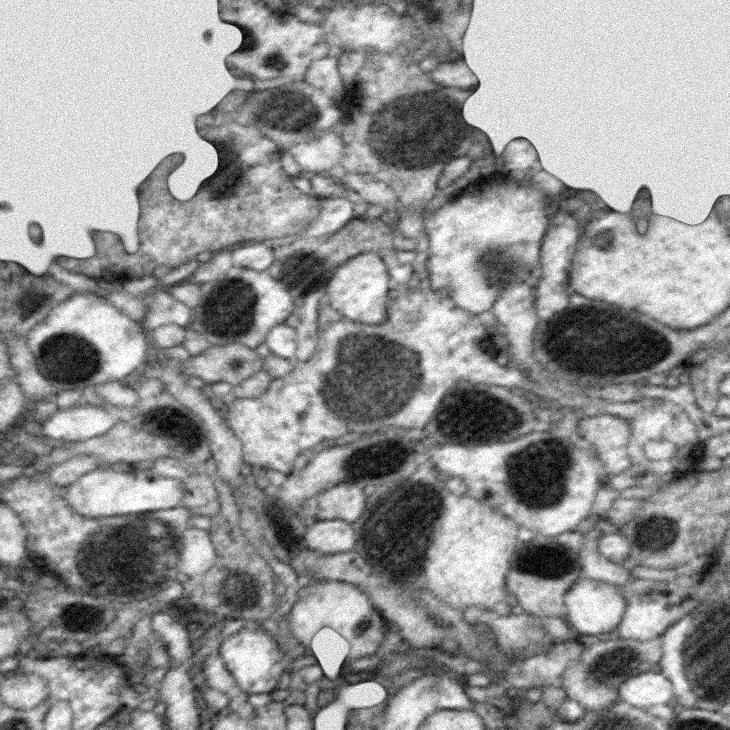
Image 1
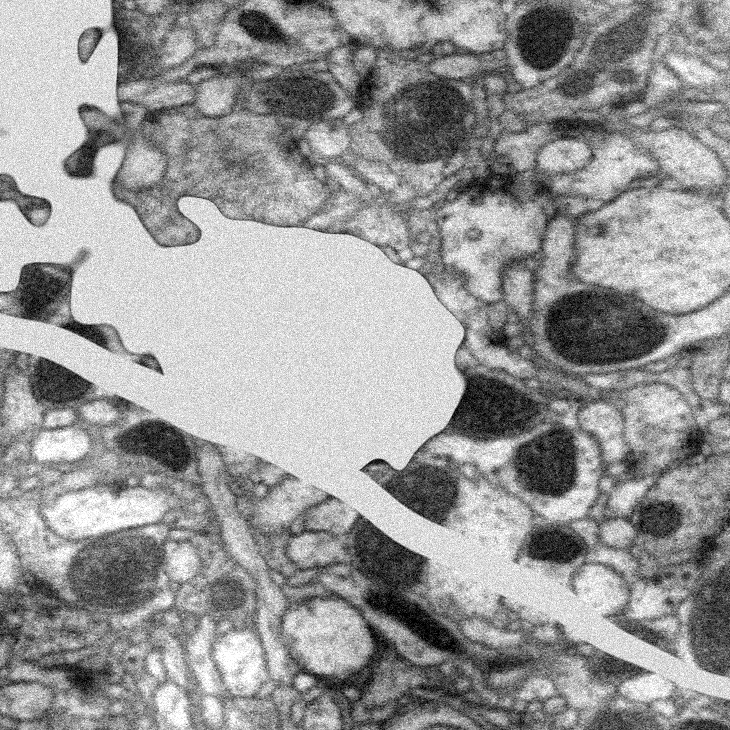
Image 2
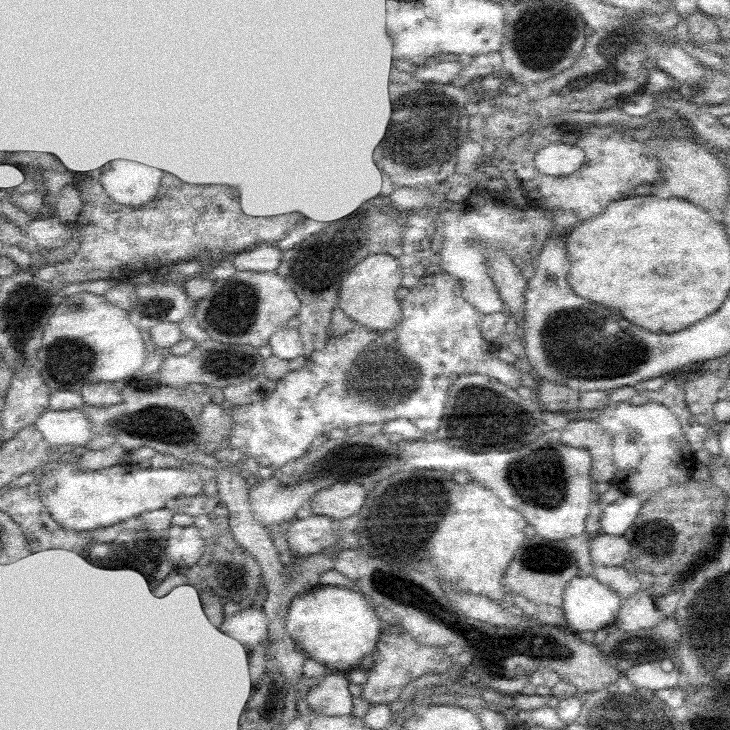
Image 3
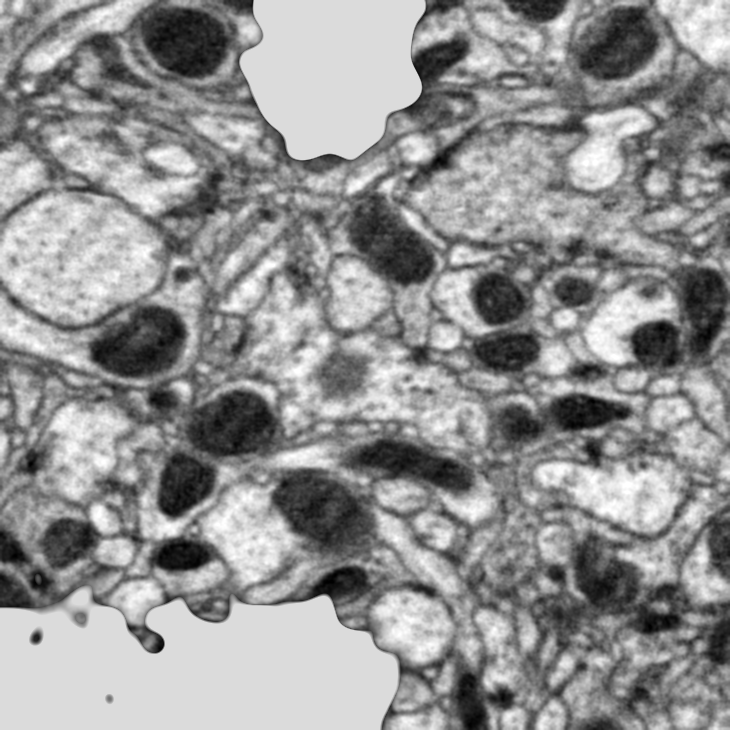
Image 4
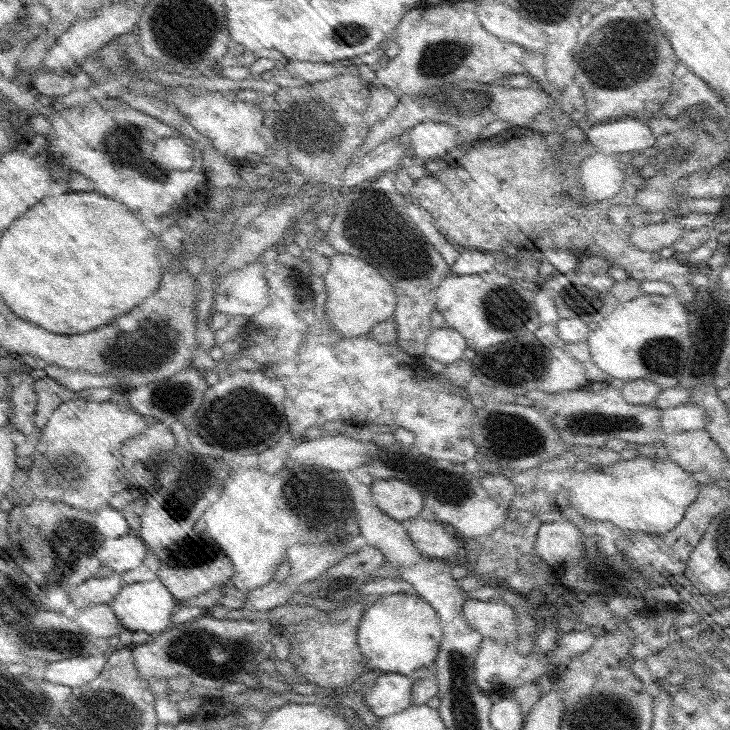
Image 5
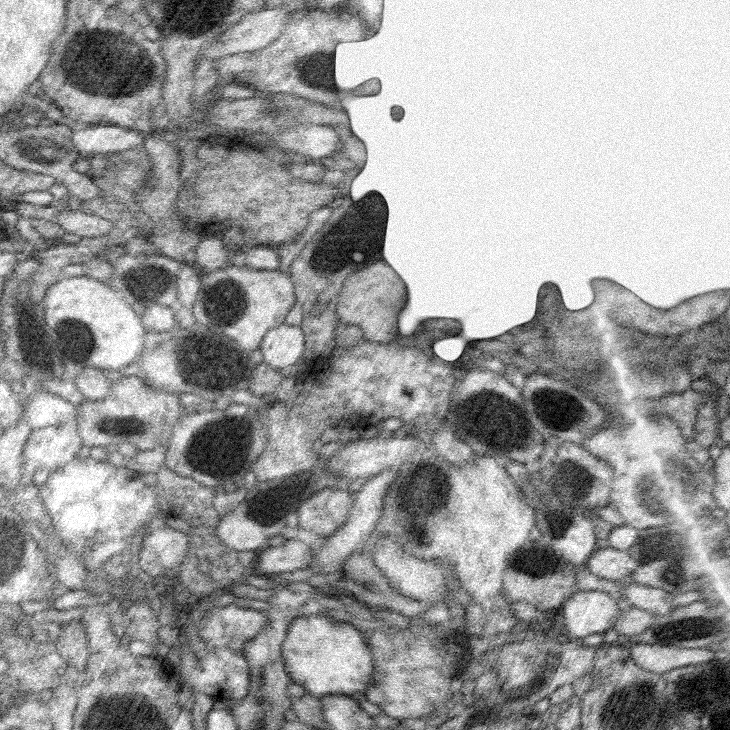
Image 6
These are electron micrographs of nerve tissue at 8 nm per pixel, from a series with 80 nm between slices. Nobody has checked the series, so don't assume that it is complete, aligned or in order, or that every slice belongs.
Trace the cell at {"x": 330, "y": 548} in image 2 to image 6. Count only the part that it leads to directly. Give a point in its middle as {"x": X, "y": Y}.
{"x": 292, "y": 555}

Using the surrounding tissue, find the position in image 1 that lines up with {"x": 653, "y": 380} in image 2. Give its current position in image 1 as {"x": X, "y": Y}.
{"x": 656, "y": 394}

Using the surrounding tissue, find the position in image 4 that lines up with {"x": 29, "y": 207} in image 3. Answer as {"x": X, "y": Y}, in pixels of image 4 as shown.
{"x": 698, "y": 190}

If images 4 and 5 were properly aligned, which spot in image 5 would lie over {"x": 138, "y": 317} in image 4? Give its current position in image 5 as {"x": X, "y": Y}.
{"x": 136, "y": 321}

